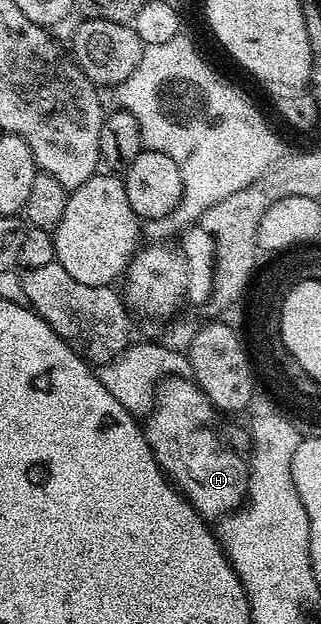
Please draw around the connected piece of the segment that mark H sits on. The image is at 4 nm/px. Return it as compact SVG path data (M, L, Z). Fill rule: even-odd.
M168 376L159 384L154 409L144 420L146 441L159 468L207 522L217 522L223 516L229 516L231 512L241 509L250 486L250 469L247 461L223 443L219 429L216 426L214 429L214 415L216 415L214 405L193 379L185 376Z

